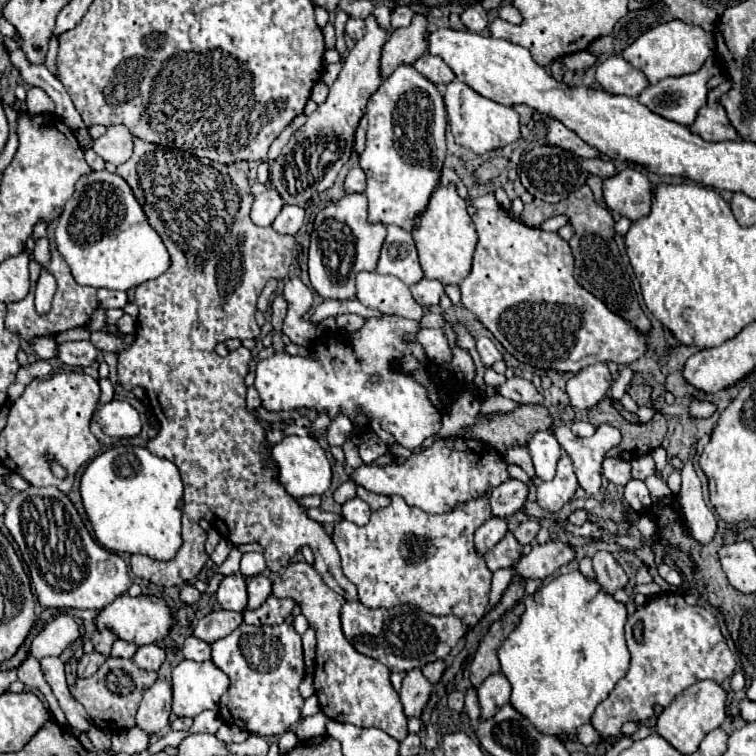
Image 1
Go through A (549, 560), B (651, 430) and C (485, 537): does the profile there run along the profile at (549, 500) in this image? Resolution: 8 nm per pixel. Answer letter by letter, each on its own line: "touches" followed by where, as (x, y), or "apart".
A: apart
B: apart
C: apart

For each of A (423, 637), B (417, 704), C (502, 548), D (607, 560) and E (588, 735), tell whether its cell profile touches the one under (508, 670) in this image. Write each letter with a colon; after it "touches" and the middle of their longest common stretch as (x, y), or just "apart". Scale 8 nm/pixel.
A: apart
B: apart
C: apart
D: touches (602, 587)
E: touches (578, 727)

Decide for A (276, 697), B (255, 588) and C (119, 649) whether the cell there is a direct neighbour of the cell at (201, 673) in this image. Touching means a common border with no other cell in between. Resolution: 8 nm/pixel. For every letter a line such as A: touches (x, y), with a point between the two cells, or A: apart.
A: touches (227, 677)
B: apart
C: apart

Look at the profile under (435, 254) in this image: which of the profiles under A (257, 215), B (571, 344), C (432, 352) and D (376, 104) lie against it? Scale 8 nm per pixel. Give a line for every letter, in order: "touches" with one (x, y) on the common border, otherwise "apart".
A: apart
B: touches (473, 252)
C: apart
D: touches (423, 208)

